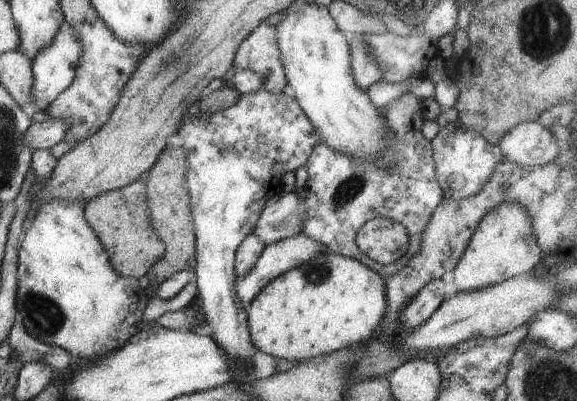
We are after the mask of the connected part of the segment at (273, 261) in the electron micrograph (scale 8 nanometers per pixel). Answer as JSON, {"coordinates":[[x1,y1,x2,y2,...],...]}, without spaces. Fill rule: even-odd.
{"coordinates":[[303,232,266,245,253,269,247,272,245,276,237,276,235,289,238,295,238,302,247,309,247,305,249,305,250,301,270,280,275,279,278,275,286,271,299,267,302,263,307,263,310,259,318,256,323,251,324,245,320,241,305,235]]}

